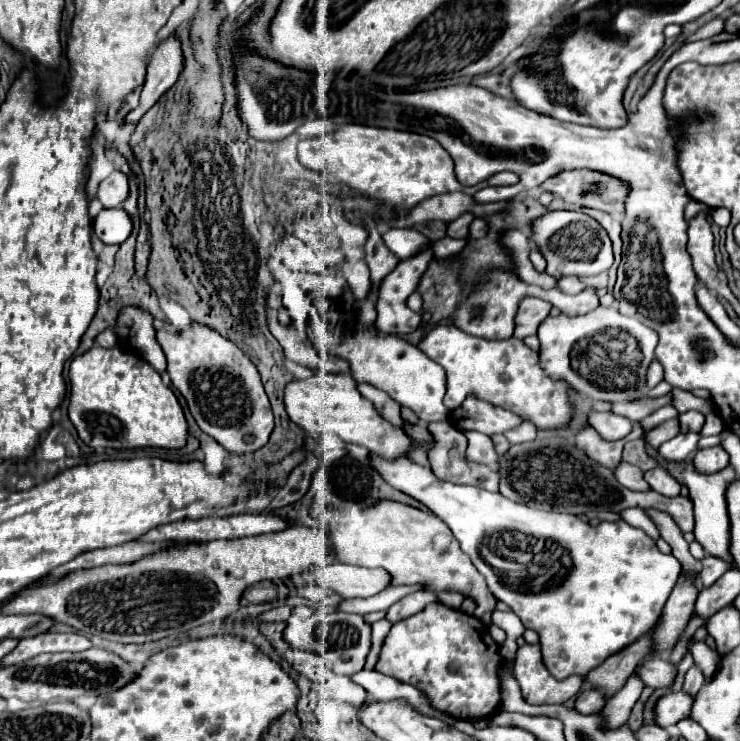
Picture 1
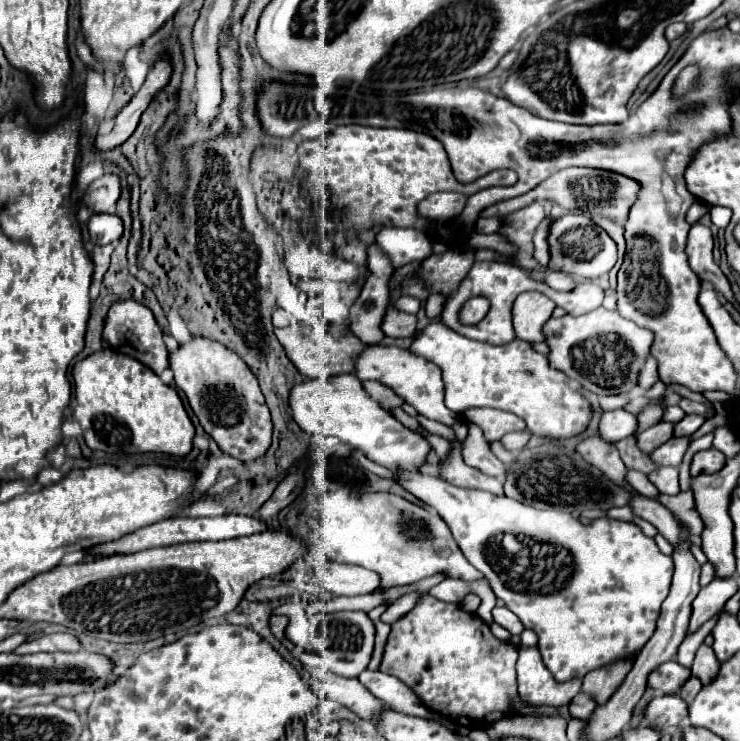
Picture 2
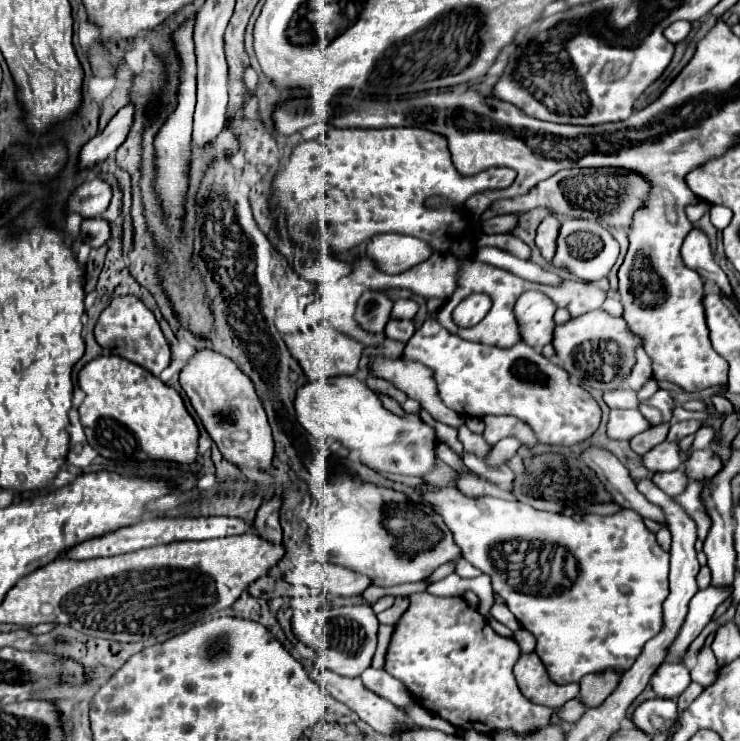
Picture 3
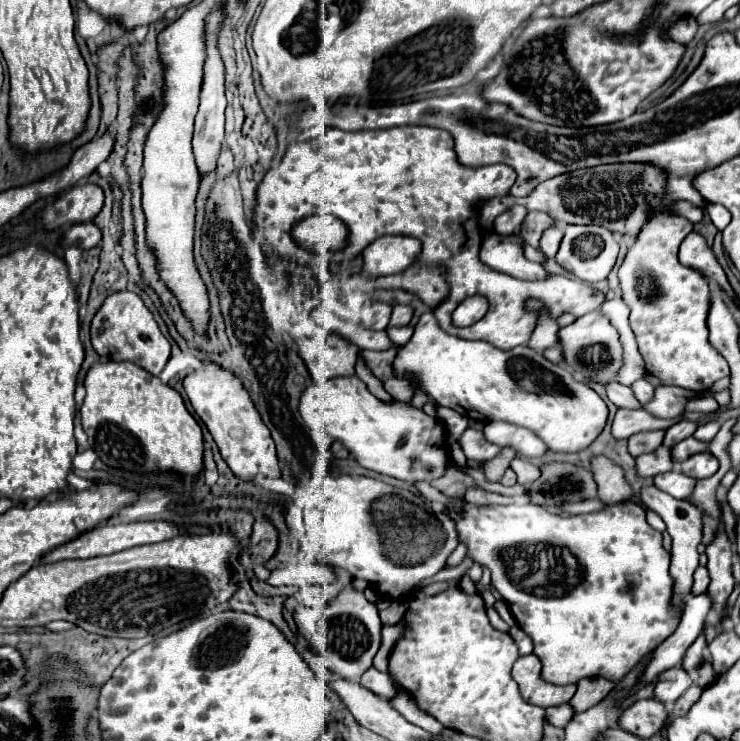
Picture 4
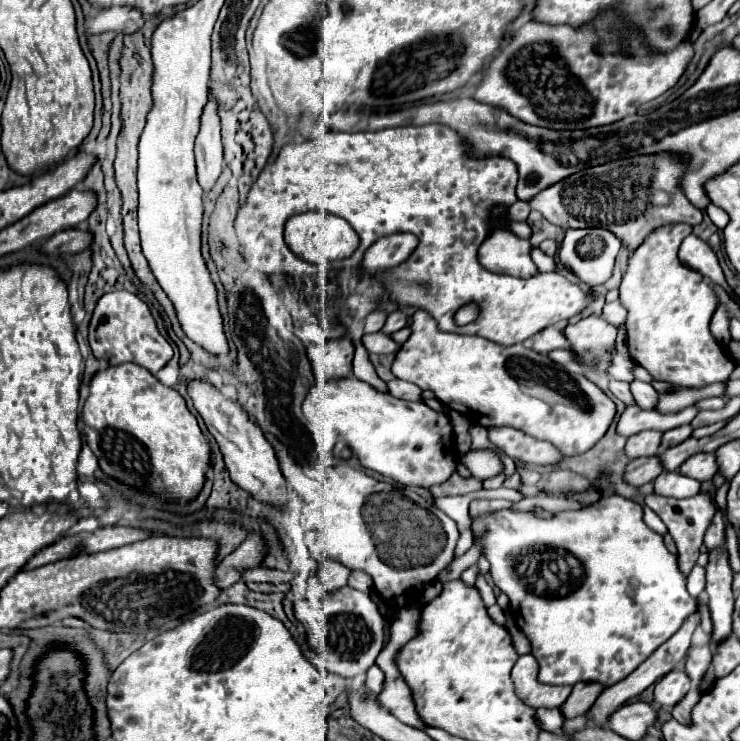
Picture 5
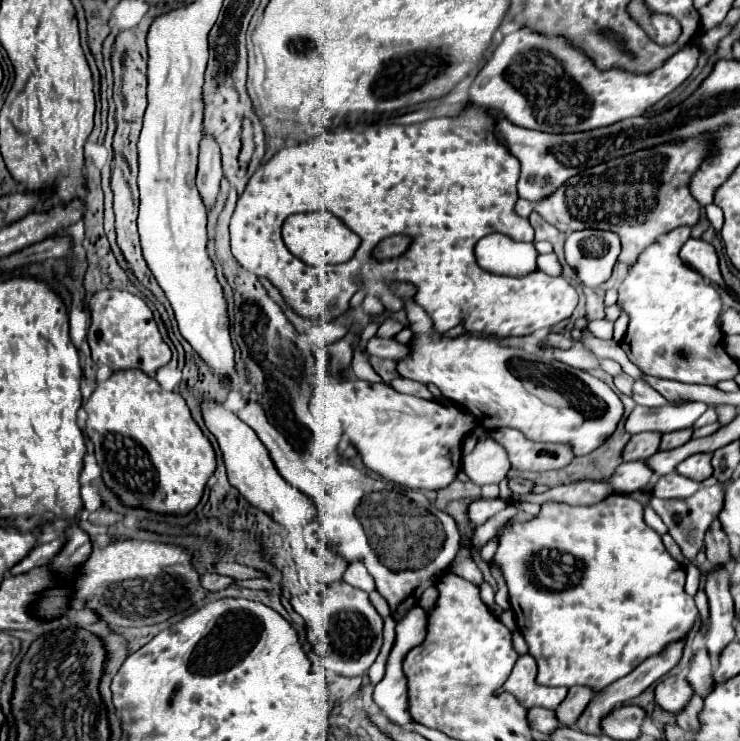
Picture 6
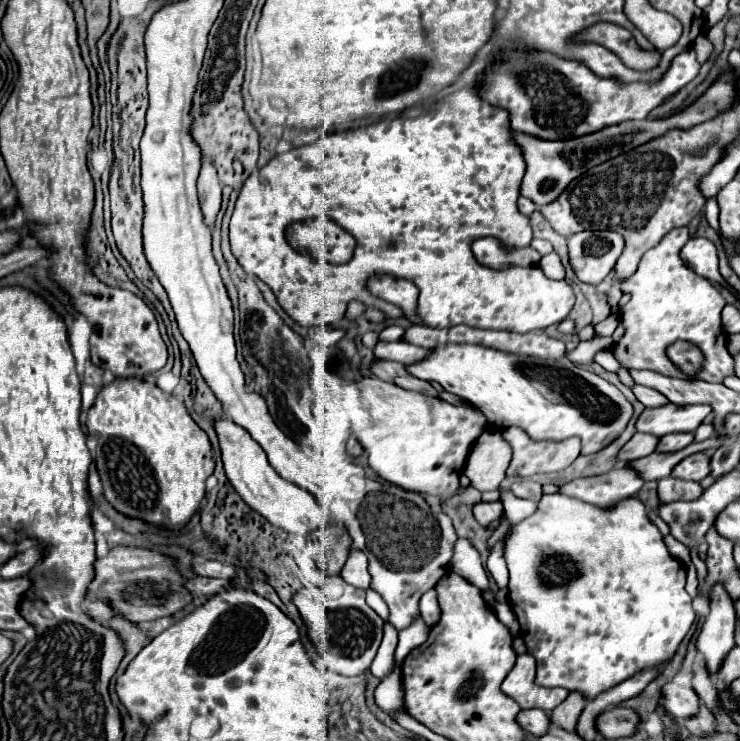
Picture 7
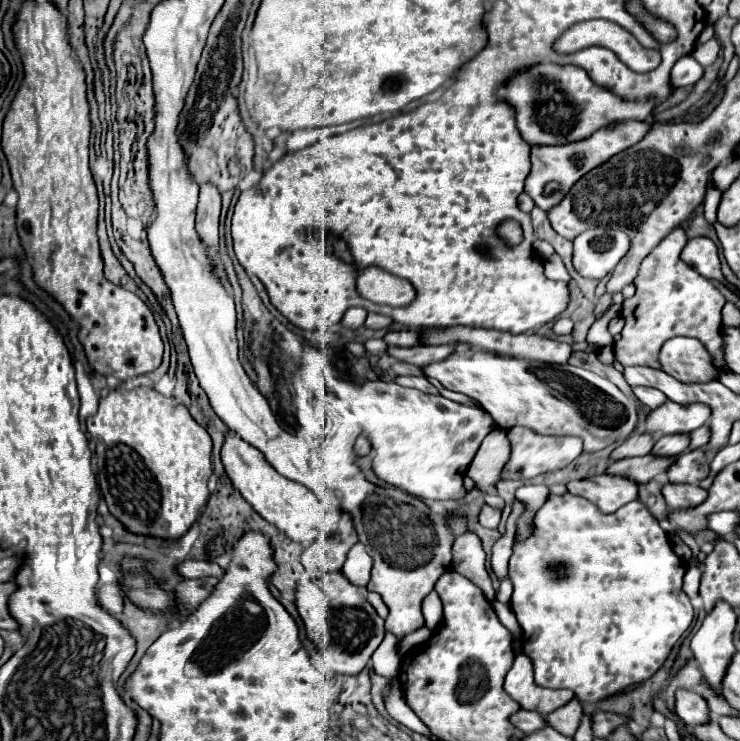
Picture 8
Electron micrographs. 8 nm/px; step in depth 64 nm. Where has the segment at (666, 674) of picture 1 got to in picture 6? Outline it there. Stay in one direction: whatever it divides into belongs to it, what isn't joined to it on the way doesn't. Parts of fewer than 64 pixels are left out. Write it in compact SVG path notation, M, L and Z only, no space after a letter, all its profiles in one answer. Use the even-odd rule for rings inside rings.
M668 676L656 684L654 694L660 708L676 714L680 712L680 708L684 708L684 704L688 704L692 696L692 686L680 676Z

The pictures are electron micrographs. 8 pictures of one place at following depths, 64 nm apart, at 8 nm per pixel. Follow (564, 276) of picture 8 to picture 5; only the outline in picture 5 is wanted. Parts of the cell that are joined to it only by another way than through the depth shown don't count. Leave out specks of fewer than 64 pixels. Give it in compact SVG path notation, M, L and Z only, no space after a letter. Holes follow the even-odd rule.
M532 248L532 260L534 260L534 264L538 266L538 270L540 270L540 272L552 272L552 270L554 270L554 266L556 266L554 258L550 258L550 256L542 254L542 252L540 252L540 248Z

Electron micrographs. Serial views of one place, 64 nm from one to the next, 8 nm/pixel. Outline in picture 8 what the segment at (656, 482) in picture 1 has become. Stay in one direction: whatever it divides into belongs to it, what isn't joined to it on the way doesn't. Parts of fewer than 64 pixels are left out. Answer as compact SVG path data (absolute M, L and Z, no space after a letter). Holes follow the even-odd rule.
M664 484L662 496L668 508L690 508L692 504L700 504L708 492L696 484Z

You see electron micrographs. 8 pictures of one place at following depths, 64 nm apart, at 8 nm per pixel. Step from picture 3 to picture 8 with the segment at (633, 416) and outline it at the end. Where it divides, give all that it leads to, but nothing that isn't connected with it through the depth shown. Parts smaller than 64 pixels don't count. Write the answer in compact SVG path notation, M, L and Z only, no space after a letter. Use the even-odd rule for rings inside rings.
M666 402L646 416L646 432L660 434L688 434L700 428L710 418L710 408L706 404L676 404Z

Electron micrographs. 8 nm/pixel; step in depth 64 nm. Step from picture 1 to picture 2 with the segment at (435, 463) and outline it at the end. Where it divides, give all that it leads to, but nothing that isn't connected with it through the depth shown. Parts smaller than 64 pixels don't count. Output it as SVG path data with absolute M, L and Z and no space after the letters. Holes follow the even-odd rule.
M456 438L450 442L452 450L446 458L440 460L440 478L462 488L476 488L476 490L488 490L492 494L504 494L502 480L488 476L472 466L466 466L462 460L462 442Z

